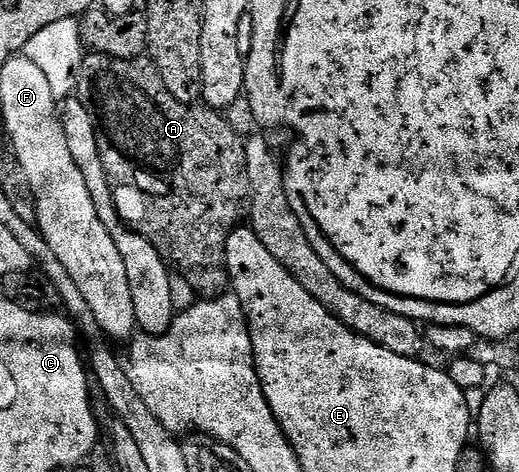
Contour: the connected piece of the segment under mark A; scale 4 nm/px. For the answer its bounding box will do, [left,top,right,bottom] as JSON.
[77,52,251,298]

